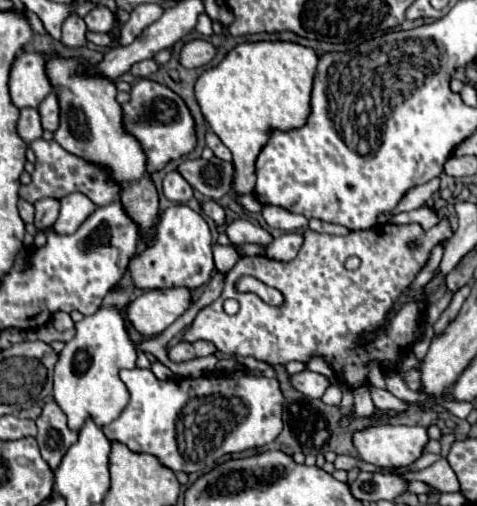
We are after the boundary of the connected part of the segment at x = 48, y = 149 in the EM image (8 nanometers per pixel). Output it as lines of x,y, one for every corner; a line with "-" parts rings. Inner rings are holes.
37,139
31,143
31,149
35,151
37,163
35,163
35,171
33,171
33,181
29,185
23,185
19,189
19,195
29,201
35,203
43,197
65,197
73,191
85,193
95,205
107,205
113,203
119,197
119,187
107,177
107,173
103,169
99,169
97,165
91,165
83,159
77,159
75,155
71,155
69,151
65,151
57,141
45,141
45,139

